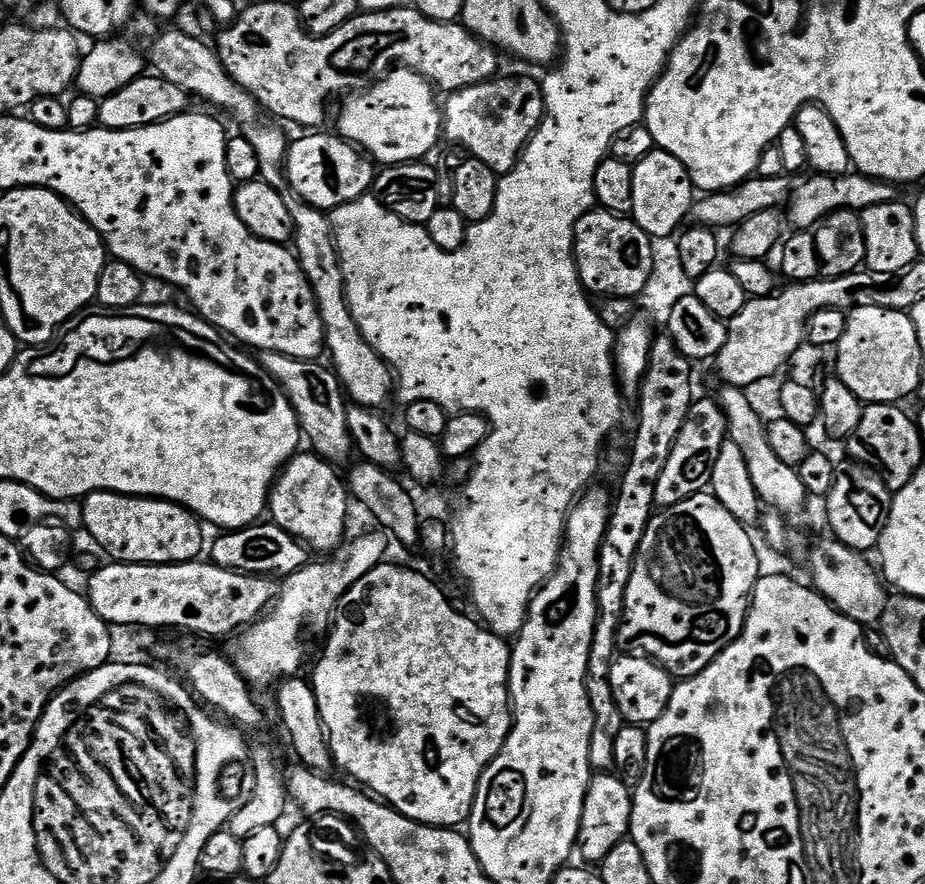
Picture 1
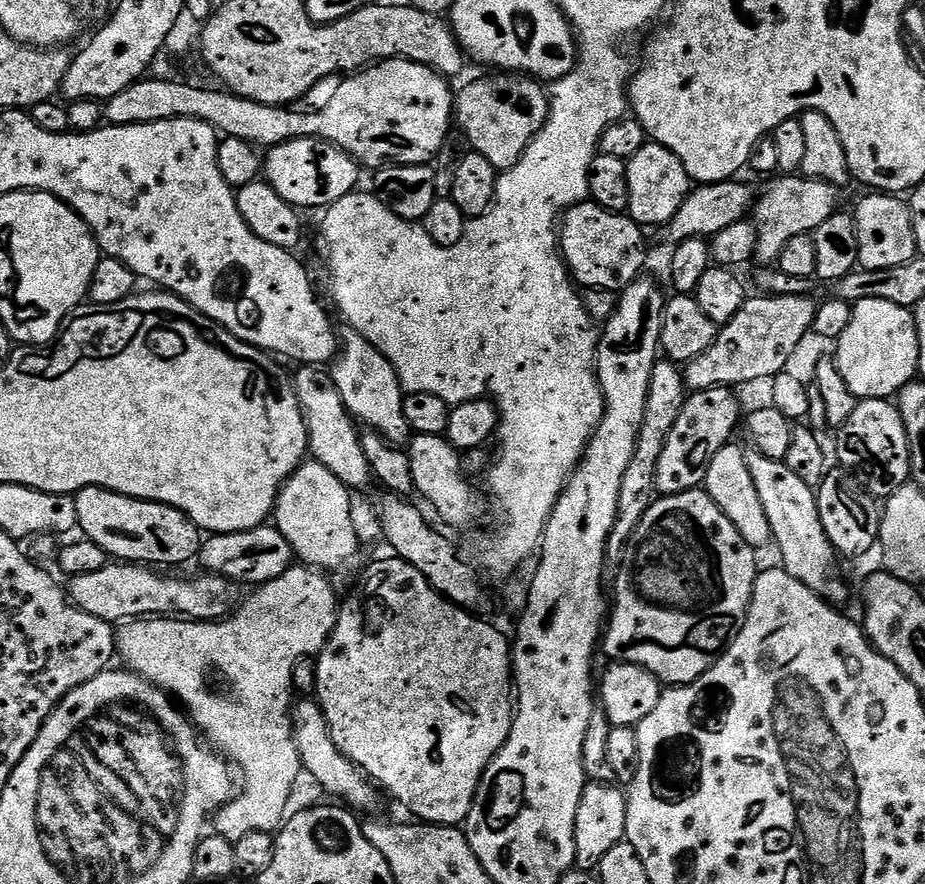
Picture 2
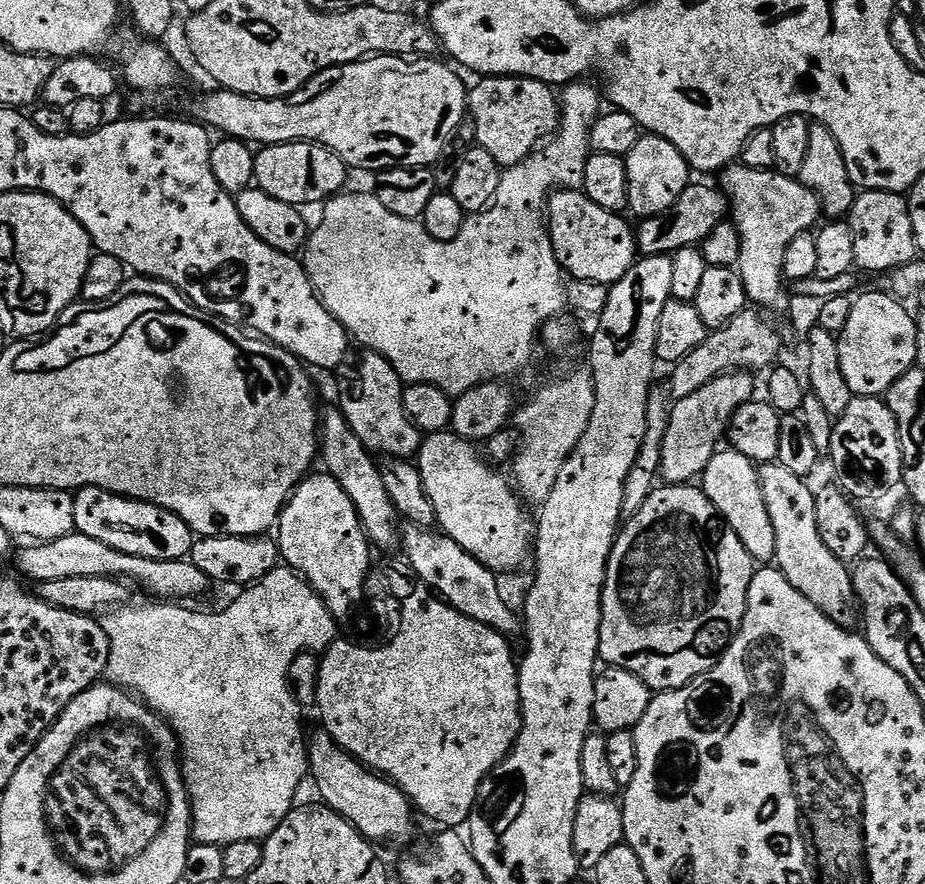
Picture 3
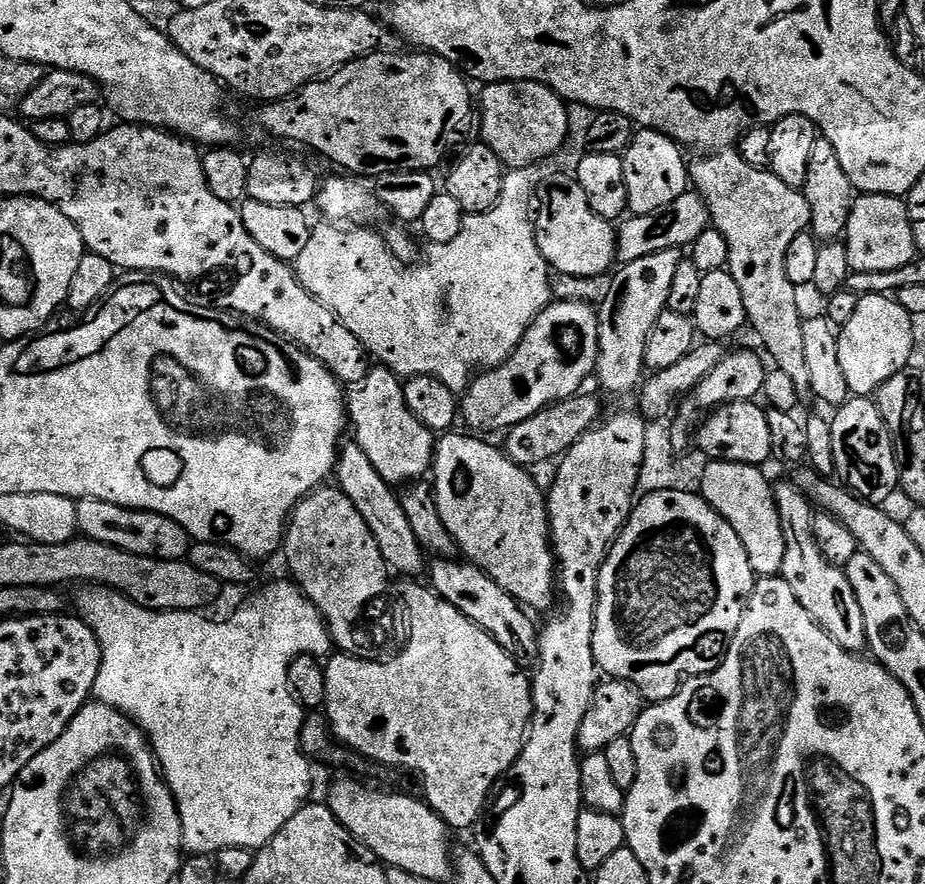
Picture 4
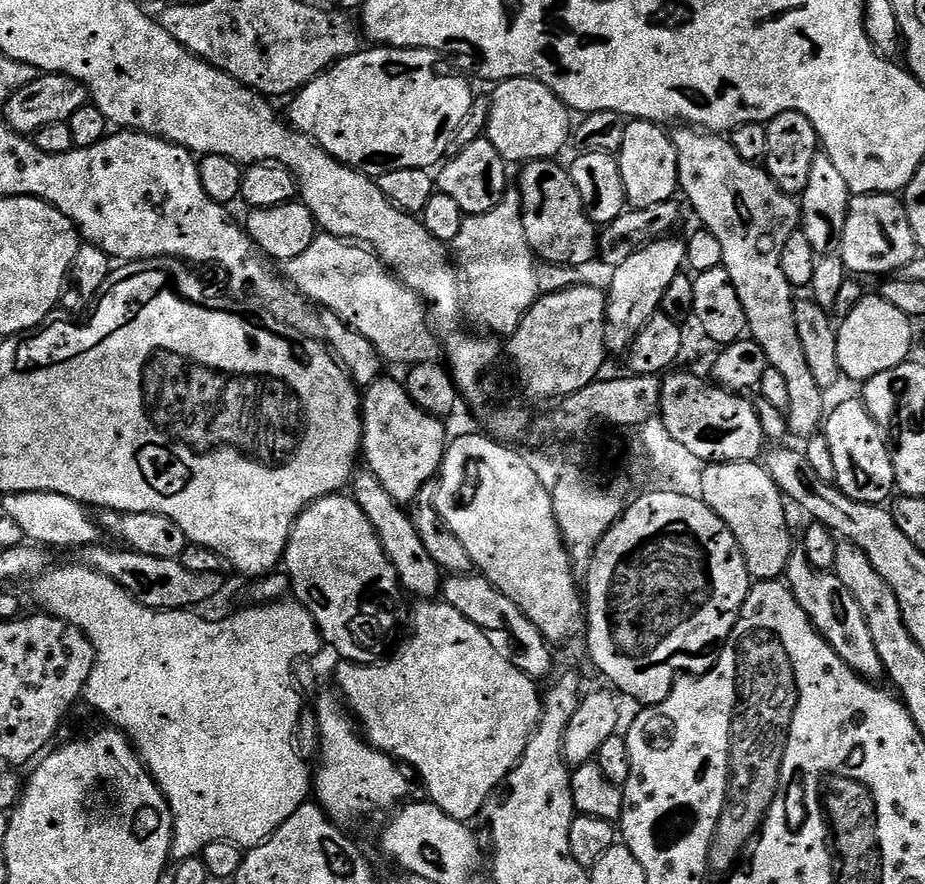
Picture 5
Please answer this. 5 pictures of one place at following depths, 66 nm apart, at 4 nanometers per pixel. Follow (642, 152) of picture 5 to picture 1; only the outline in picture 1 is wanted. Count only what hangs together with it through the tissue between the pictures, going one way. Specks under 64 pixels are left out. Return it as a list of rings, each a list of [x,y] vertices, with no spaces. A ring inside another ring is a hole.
[[[654,150],[635,164],[632,173],[634,174],[634,206],[630,213],[631,219],[636,221],[636,225],[647,236],[675,237],[685,221],[689,219],[694,203],[692,179],[686,166],[682,166],[682,162],[674,158],[674,154]]]

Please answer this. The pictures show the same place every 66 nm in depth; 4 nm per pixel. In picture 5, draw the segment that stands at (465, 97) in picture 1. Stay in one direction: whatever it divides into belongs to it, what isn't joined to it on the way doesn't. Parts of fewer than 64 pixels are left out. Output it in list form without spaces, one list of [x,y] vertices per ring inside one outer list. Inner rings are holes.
[[[528,76],[499,81],[493,88],[496,89],[490,92],[490,118],[486,139],[494,146],[494,150],[498,150],[498,154],[502,154],[504,161],[512,166],[523,166],[533,164],[535,160],[551,160],[559,157],[559,152],[573,139],[574,116],[557,98],[554,90],[542,86],[542,82],[532,80]]]

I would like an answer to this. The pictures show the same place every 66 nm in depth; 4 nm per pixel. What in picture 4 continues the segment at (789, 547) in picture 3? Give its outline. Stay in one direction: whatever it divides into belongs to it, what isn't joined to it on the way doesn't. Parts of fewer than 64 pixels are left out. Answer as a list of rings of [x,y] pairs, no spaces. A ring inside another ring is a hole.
[[[795,482],[776,484],[776,505],[782,522],[782,530],[786,538],[786,558],[782,558],[782,570],[779,577],[794,590],[794,598],[802,602],[802,610],[810,614],[842,646],[847,652],[863,653],[868,648],[866,638],[866,622],[862,618],[862,609],[858,607],[858,594],[854,594],[854,586],[850,586],[850,578],[846,578],[843,567],[839,563],[828,560],[822,554],[818,542],[814,538],[812,518],[814,505],[802,490],[798,490]]]

